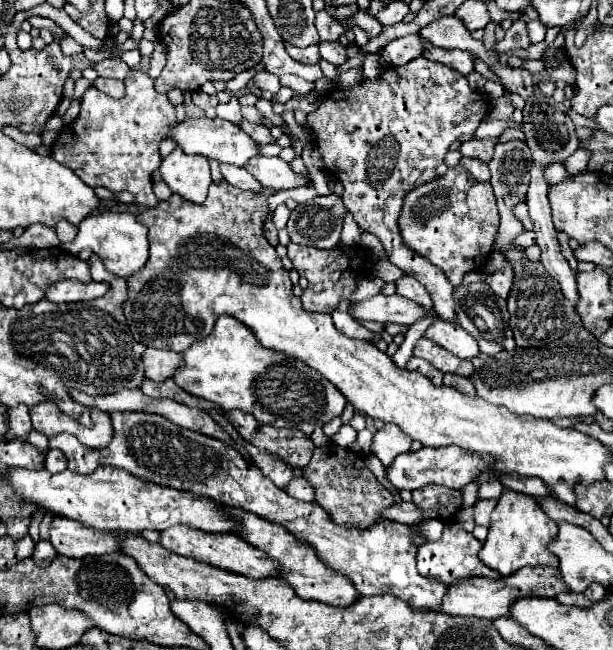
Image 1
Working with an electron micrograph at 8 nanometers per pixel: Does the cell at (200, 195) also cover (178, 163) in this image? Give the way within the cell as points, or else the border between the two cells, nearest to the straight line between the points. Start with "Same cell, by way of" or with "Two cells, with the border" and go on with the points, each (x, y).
Same cell, by way of (187, 180)

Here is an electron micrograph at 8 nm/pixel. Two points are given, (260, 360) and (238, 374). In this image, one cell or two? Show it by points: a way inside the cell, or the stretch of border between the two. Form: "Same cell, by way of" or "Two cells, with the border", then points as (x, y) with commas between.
Same cell, by way of (249, 365)

